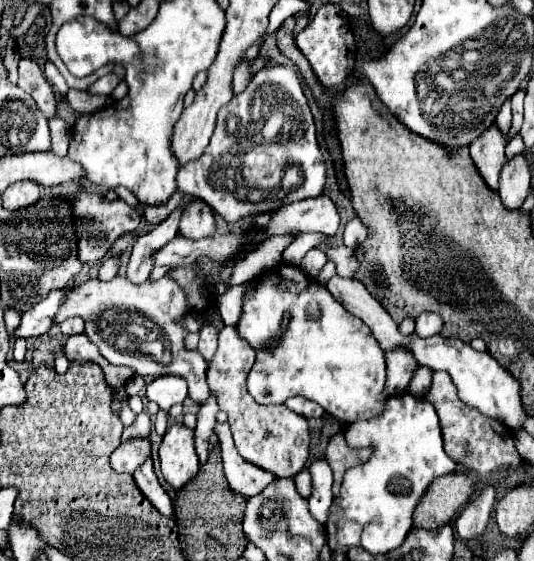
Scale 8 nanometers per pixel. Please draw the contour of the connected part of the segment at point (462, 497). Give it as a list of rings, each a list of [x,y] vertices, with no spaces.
[[[461,473],[435,479],[415,509],[415,527],[437,529],[447,525],[469,503],[473,491],[475,483]]]

